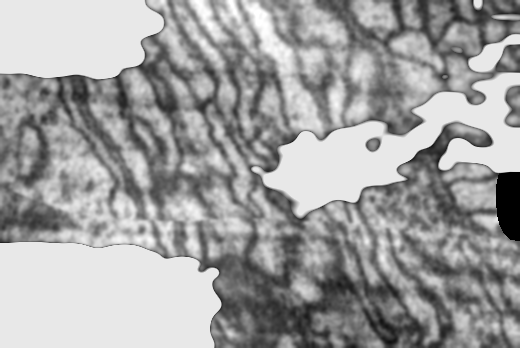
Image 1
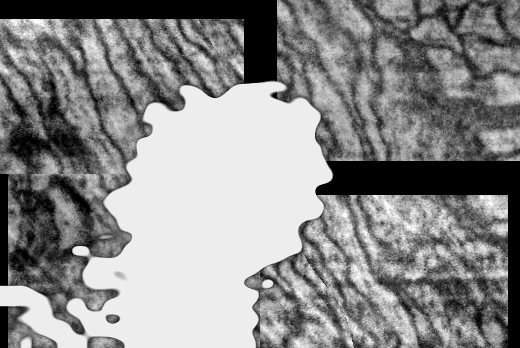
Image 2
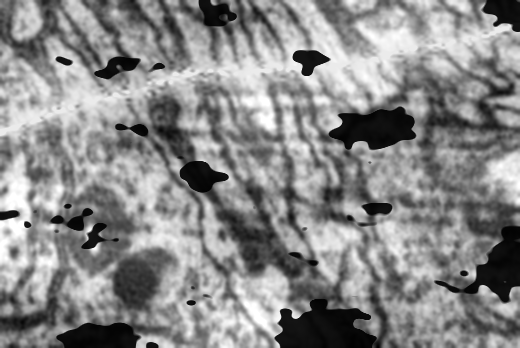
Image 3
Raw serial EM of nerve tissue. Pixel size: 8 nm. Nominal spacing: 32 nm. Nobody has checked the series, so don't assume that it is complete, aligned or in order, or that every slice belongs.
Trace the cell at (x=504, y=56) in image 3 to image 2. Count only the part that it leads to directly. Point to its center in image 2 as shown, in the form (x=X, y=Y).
(x=486, y=20)

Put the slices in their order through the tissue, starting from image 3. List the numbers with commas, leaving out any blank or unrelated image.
3, 1, 2

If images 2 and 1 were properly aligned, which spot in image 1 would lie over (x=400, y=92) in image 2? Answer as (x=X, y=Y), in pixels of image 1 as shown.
(x=377, y=110)

